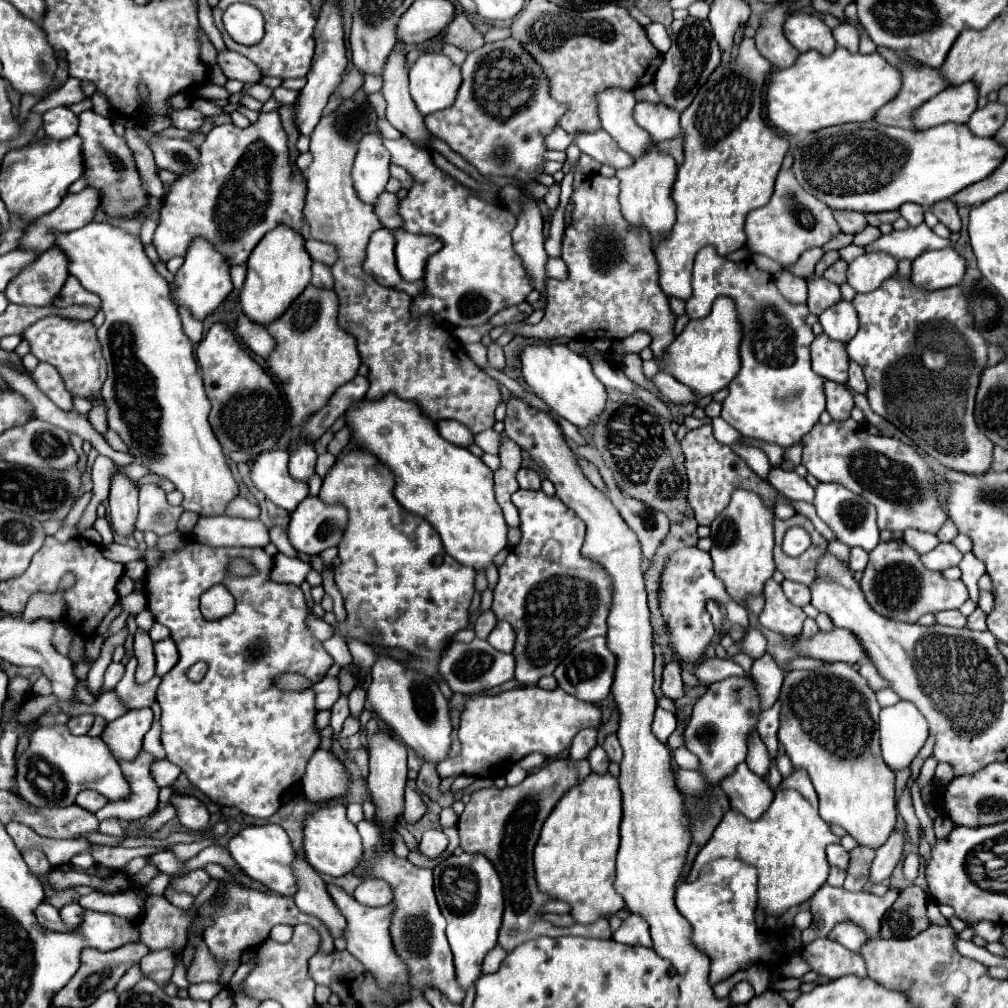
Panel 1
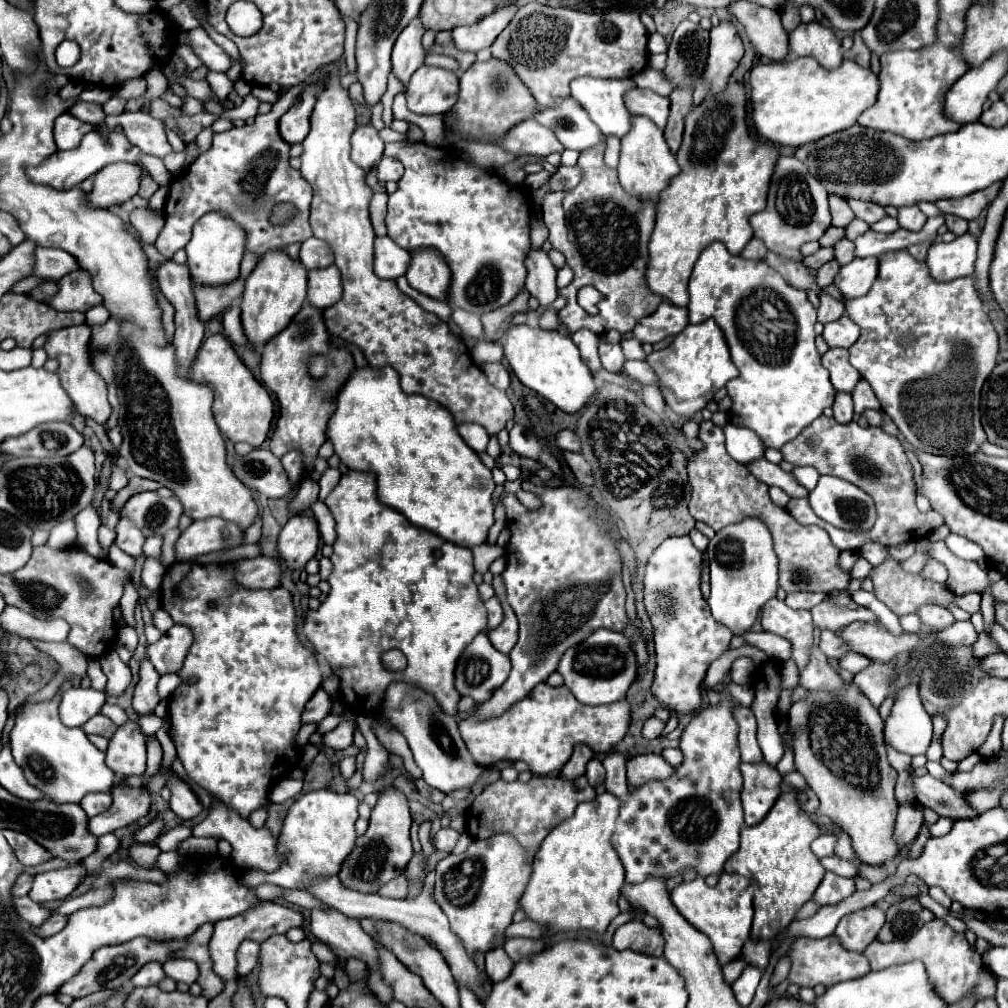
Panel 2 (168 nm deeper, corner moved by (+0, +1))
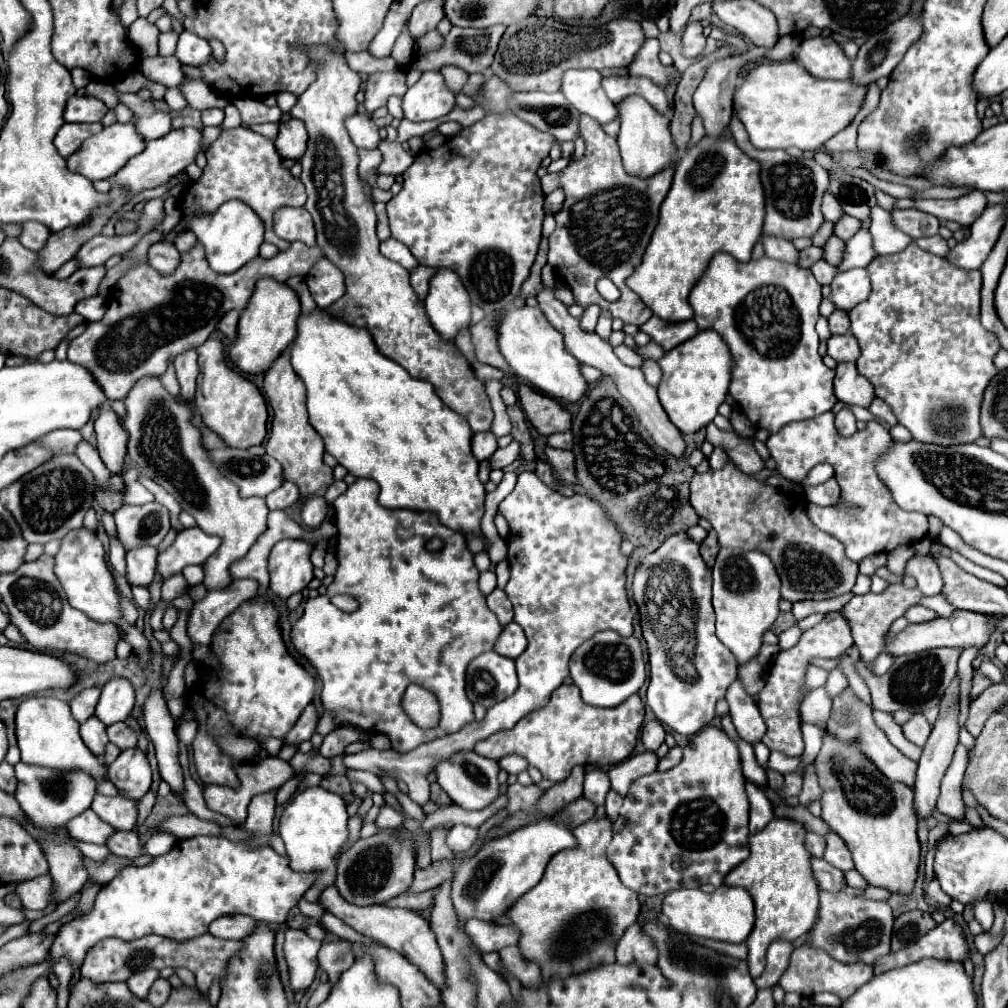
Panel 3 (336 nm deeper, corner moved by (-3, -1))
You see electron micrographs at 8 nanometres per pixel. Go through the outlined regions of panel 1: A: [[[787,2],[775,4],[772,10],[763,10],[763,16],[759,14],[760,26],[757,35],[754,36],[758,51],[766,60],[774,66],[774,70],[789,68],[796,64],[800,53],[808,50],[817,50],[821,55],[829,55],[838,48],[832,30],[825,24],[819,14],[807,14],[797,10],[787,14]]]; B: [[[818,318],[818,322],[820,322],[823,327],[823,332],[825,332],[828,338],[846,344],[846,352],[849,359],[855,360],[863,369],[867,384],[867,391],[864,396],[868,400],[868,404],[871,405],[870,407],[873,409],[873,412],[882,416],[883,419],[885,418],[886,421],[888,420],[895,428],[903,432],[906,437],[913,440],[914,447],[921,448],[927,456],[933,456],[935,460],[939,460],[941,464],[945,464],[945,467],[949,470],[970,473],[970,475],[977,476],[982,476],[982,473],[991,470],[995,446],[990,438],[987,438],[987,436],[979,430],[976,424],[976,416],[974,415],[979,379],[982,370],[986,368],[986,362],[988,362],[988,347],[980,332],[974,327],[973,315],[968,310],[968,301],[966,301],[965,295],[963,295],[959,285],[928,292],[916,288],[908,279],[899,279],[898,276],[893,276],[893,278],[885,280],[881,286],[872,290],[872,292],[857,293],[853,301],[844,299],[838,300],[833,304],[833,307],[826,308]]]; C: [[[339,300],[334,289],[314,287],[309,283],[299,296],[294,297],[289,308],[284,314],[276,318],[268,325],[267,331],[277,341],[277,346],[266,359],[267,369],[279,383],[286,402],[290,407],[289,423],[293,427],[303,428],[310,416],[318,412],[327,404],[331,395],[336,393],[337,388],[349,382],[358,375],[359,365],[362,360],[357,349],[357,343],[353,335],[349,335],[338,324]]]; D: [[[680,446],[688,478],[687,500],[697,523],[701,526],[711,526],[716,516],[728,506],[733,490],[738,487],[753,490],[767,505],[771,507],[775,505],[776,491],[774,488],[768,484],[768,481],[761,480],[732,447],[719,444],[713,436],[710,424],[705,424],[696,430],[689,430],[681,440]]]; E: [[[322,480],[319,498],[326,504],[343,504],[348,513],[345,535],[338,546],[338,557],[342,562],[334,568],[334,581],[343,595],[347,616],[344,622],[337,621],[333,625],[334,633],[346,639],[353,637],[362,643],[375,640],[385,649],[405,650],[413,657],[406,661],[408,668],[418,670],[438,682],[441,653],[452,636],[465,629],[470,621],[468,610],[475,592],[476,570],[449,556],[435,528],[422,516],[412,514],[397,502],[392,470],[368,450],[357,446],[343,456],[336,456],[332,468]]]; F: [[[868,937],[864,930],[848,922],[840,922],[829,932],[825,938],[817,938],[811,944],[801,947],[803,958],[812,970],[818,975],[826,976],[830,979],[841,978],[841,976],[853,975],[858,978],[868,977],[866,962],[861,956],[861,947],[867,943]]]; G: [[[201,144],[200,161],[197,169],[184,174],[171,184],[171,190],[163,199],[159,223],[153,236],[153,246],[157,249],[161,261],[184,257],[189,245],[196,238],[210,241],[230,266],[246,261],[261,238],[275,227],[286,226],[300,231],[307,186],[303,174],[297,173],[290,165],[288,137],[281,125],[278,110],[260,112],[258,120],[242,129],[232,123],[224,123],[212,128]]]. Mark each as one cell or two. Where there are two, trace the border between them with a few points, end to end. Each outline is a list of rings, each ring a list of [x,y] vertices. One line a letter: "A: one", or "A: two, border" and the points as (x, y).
A: two, border (787, 14), (782, 23), (783, 35), (800, 52)
B: two, border (852, 301), (852, 306), (857, 314), (858, 327), (846, 344)
C: one
D: one
E: one
F: two, border (826, 937), (843, 945), (859, 953)
G: one

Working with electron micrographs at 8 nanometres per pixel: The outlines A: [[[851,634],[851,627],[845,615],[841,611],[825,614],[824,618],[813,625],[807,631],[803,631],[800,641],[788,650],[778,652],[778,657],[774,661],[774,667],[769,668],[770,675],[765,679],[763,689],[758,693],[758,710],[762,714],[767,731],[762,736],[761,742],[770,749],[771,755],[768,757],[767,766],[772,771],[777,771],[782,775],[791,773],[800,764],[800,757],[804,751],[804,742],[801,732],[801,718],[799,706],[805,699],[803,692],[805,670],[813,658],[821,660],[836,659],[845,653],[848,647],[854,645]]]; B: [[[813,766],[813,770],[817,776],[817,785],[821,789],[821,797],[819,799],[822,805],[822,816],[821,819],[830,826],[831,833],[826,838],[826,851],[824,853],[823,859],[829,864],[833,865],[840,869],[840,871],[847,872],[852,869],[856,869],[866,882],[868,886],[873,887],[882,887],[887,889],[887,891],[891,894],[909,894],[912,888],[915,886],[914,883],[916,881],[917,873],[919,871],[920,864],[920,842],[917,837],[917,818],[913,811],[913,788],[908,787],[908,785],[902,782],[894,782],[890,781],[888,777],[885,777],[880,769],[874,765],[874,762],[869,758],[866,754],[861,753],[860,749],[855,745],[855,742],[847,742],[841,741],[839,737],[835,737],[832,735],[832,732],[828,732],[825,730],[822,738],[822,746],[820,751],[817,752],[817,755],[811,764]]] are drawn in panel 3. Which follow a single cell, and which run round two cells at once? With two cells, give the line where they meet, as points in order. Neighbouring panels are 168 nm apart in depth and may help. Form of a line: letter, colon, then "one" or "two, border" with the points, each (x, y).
A: two, border (771, 752), (778, 751), (784, 755), (799, 757)
B: two, border (831, 832), (835, 832), (843, 840), (855, 868)

